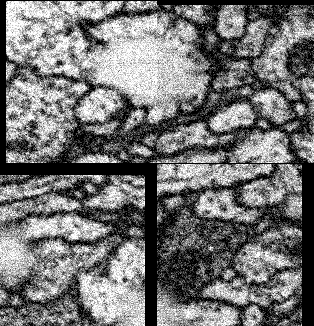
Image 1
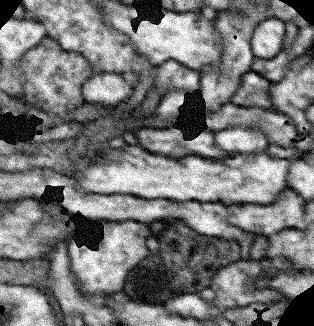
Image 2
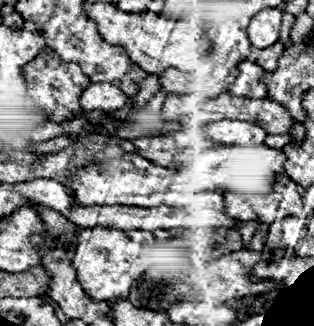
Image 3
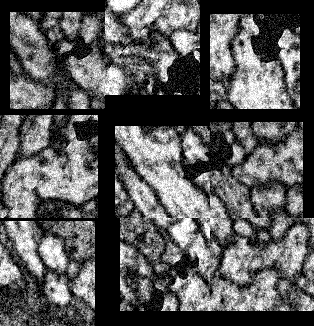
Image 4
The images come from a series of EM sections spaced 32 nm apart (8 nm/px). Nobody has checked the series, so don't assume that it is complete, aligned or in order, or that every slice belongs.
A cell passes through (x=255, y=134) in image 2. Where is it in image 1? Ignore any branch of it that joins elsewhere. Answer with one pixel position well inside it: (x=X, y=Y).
(x=240, y=114)

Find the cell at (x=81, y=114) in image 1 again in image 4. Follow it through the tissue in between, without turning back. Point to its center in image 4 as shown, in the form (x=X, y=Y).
(x=188, y=44)

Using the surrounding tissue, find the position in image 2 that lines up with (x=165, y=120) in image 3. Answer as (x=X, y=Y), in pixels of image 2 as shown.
(x=164, y=112)

